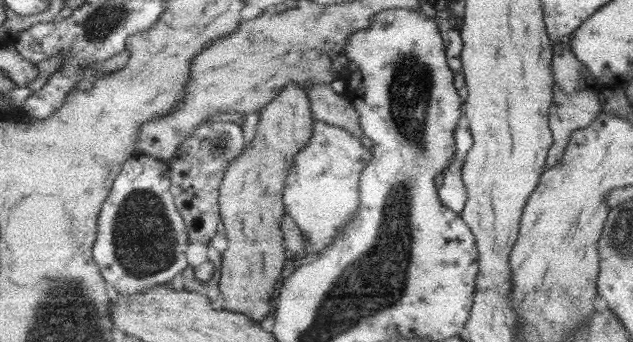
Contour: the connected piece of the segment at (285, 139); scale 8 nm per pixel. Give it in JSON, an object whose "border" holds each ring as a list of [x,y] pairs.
{"border":[[[297,82],[282,89],[282,92],[259,115],[256,136],[248,144],[246,151],[231,162],[221,184],[221,217],[228,248],[224,252],[224,266],[221,268],[219,282],[223,308],[249,315],[258,323],[263,322],[270,315],[272,294],[276,290],[278,280],[282,278],[282,270],[286,264],[286,248],[284,248],[284,232],[282,232],[282,218],[286,214],[284,182],[289,177],[297,154],[309,146],[310,139],[313,137],[313,124],[316,121],[308,90]]]}

